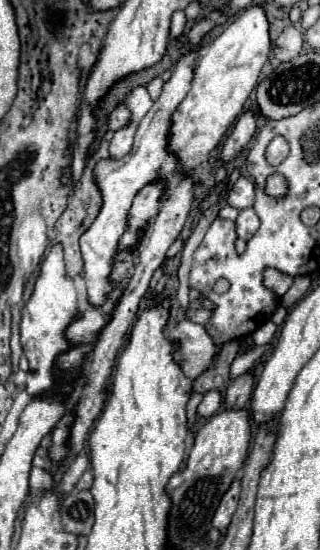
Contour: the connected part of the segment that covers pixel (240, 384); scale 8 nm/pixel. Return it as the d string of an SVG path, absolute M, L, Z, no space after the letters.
M242 374L238 378L232 380L232 384L228 386L226 390L226 396L224 396L224 406L228 410L238 410L238 408L244 408L246 402L250 400L250 394L252 394L252 388L254 388L254 378L250 374Z

